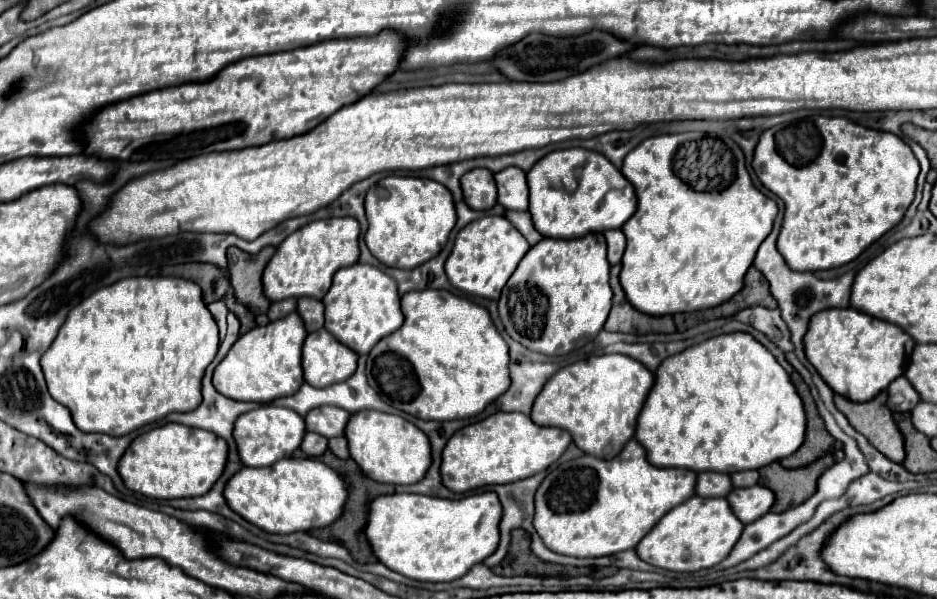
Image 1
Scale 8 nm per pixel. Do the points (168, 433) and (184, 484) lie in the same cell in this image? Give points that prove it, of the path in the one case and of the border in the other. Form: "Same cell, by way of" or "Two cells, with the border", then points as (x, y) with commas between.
Same cell, by way of (178, 459)

